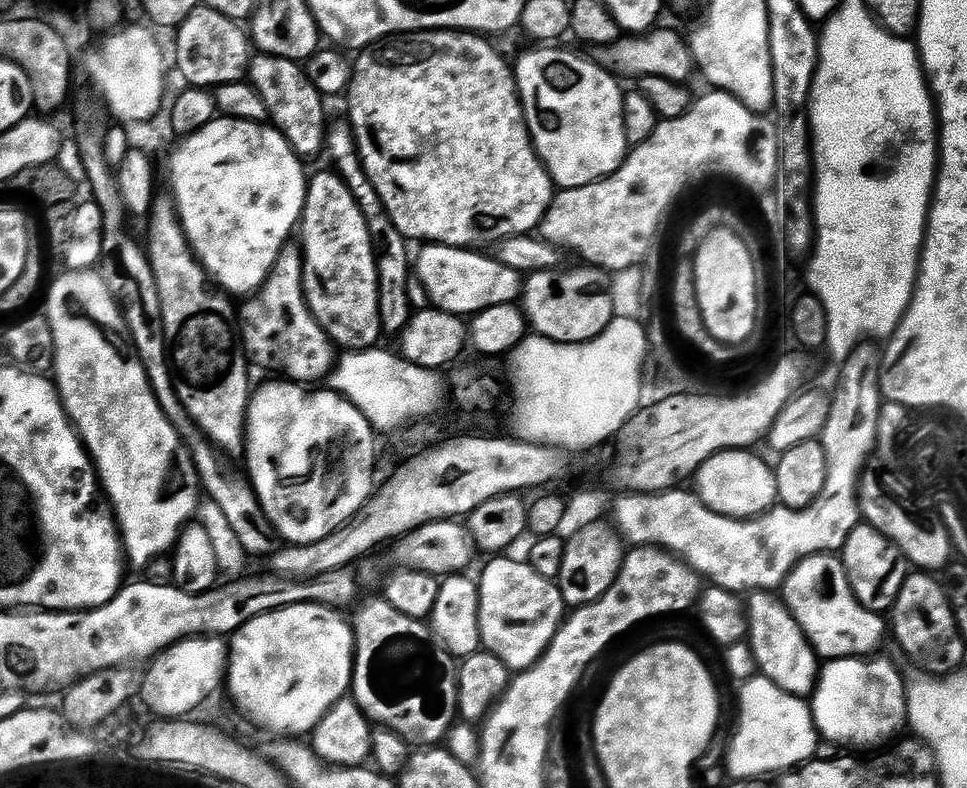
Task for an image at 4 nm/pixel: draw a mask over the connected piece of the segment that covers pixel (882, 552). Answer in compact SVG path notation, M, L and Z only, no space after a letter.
M862 522L846 538L842 549L844 569L852 587L852 593L858 602L871 612L887 613L895 604L902 590L904 580L910 574L910 565L904 558L904 552L893 542L867 522Z

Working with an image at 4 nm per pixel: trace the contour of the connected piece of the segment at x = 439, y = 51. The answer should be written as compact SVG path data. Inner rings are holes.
M437 30L435 32L421 32L418 40L421 44L416 48L416 60L404 61L396 52L387 52L384 46L375 50L364 50L355 57L352 82L348 86L346 101L348 100L347 119L352 126L352 133L356 136L356 151L360 153L360 160L364 164L366 174L378 190L378 198L384 204L388 216L394 226L405 238L415 242L431 242L433 244L448 244L452 248L479 249L480 244L499 245L512 236L526 236L539 229L548 207L552 205L554 185L552 176L536 153L532 144L532 135L528 133L528 123L524 117L524 107L520 101L520 91L516 88L516 73L490 45L483 35L459 30Z

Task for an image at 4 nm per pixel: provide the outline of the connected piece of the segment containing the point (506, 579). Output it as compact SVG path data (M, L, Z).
M492 558L488 565L484 568L484 573L478 576L478 587L480 590L480 642L487 651L496 655L501 662L506 665L513 673L524 671L524 669L534 666L539 662L542 653L548 649L550 642L556 636L556 631L560 628L562 621L566 616L566 605L564 599L560 596L560 589L555 583L546 578L542 578L542 574L538 574L532 568L532 565L520 560L500 560L504 558Z

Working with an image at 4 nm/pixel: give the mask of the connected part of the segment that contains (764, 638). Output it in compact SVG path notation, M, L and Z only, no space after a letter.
M756 590L747 597L748 618L747 639L752 646L757 669L767 680L772 680L779 688L801 698L811 697L816 691L818 677L822 671L821 661L812 644L804 636L798 622L788 611L783 599L776 600L771 591Z

